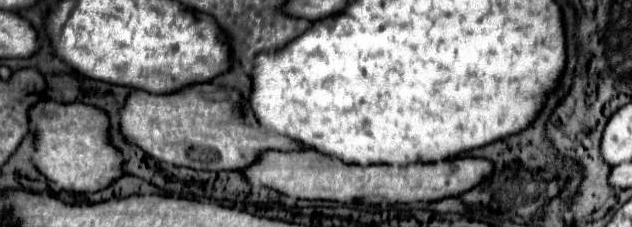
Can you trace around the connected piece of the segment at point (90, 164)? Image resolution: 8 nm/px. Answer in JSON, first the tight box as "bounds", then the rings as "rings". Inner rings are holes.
{"bounds":[31,102,125,192],"rings":[[[39,102],[31,108],[31,126],[37,130],[37,152],[33,164],[49,182],[73,192],[99,192],[125,176],[125,158],[109,140],[109,116],[91,104]]]}

